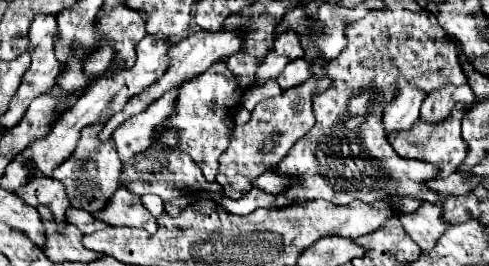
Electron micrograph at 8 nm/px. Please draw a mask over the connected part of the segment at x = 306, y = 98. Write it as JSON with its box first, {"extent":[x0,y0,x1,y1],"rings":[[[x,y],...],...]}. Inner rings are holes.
{"extent":[216,77,328,199],"rings":[[[312,77],[298,87],[286,89],[280,97],[260,101],[256,105],[256,109],[252,111],[252,119],[246,125],[232,129],[232,141],[230,141],[228,149],[220,155],[220,169],[218,169],[218,177],[216,177],[216,183],[222,187],[226,197],[230,197],[230,199],[244,197],[252,189],[252,181],[260,173],[264,173],[268,169],[276,169],[276,165],[288,155],[292,145],[312,129],[312,125],[314,125],[312,95],[320,93],[326,87],[328,87],[326,79],[322,81],[322,79]],[[270,137],[278,137],[276,145],[272,151],[264,153],[262,143]]]}

